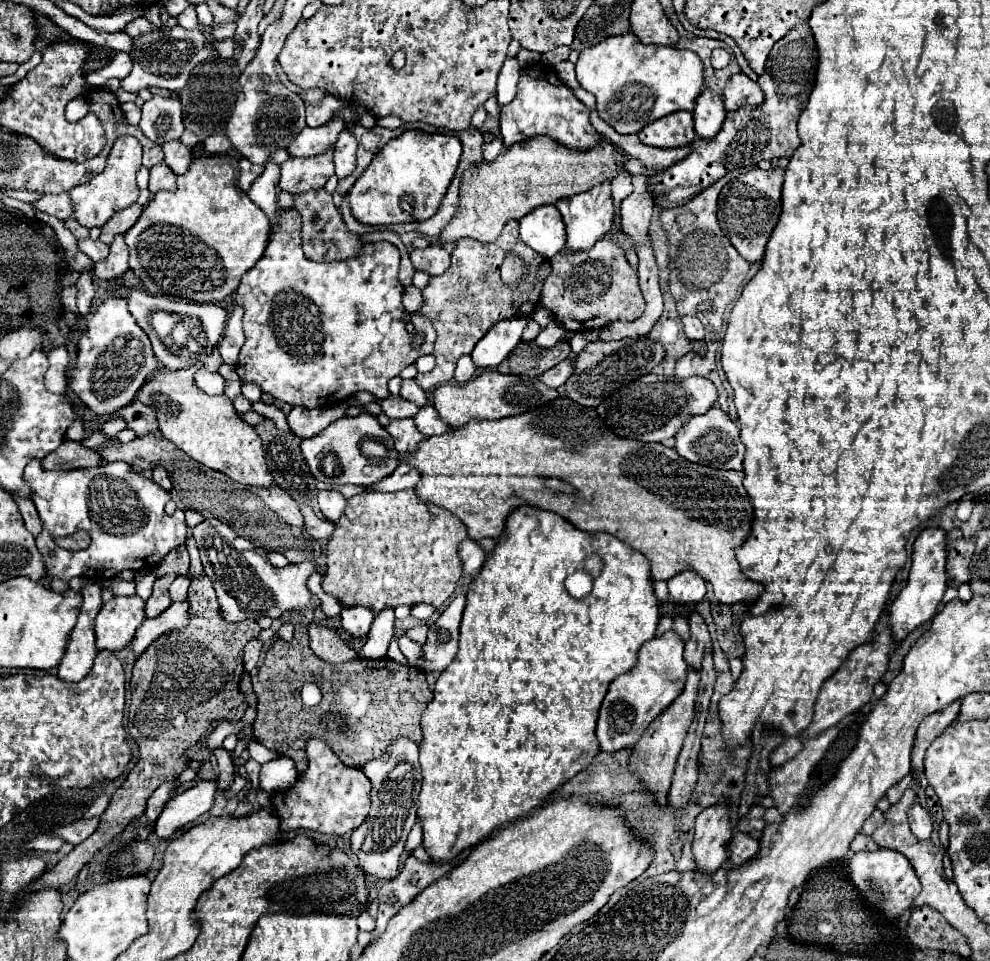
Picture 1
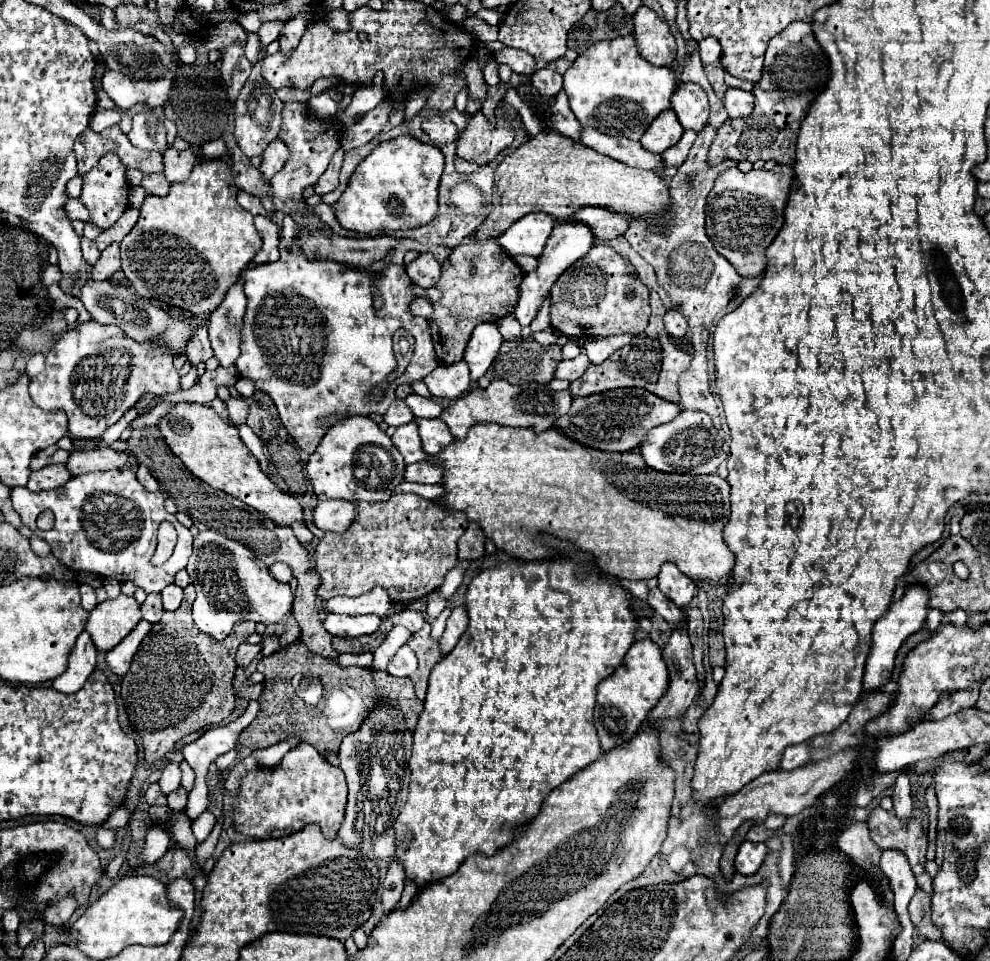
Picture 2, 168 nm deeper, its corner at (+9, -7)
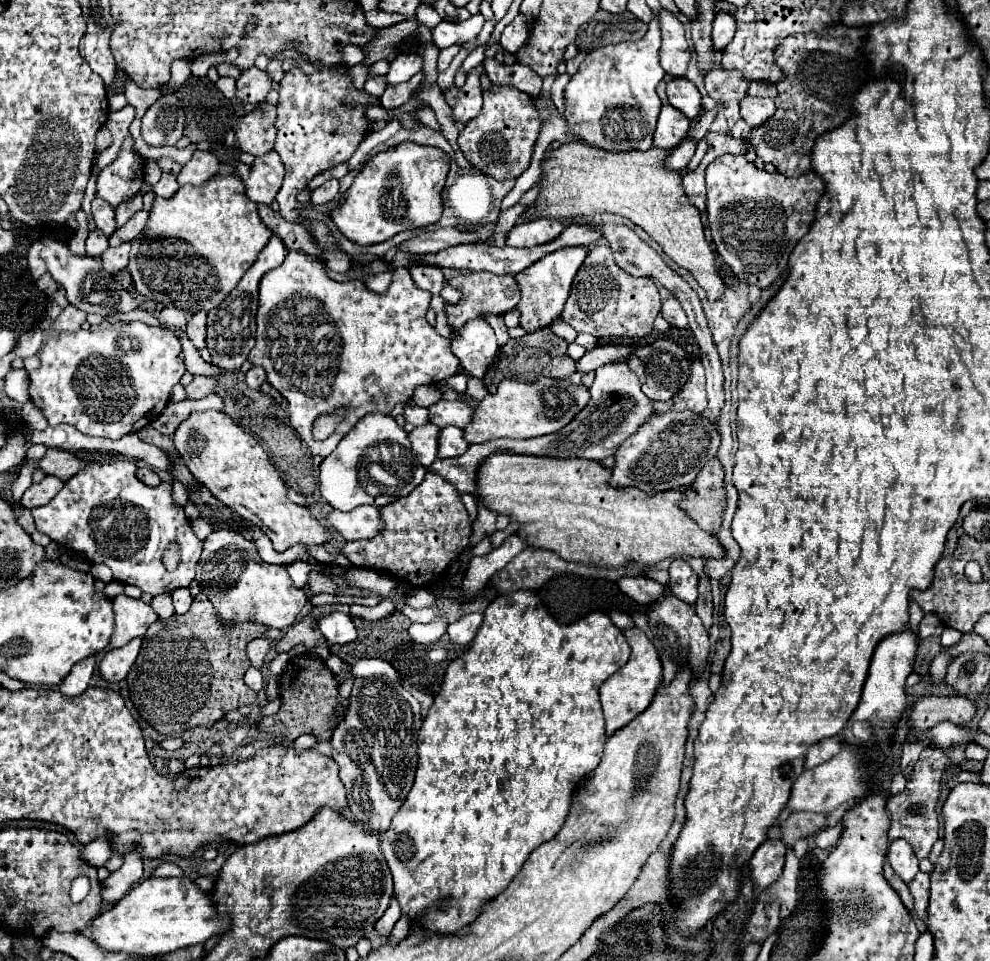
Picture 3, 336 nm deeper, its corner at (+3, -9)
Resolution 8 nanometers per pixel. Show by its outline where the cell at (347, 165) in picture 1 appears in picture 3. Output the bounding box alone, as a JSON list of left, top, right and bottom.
[311,179,339,205]

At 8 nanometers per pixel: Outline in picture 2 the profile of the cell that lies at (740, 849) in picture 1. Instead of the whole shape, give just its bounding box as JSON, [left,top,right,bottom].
[735,841,769,875]

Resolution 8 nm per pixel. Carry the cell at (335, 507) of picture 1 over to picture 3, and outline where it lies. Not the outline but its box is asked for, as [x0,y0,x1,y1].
[327,505,381,541]

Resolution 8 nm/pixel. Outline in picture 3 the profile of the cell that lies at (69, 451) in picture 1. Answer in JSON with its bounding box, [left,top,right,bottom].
[21,475,63,509]

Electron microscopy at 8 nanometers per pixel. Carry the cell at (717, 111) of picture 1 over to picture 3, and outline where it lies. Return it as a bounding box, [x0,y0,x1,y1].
[667,79,701,121]

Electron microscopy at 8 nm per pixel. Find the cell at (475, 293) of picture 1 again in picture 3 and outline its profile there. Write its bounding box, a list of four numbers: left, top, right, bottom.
[445,271,519,331]

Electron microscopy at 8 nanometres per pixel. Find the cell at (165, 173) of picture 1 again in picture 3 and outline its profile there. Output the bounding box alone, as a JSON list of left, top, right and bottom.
[153,173,179,197]

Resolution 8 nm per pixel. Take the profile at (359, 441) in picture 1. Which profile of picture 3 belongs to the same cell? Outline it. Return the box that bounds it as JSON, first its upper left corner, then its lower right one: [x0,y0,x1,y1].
[319,413,427,511]

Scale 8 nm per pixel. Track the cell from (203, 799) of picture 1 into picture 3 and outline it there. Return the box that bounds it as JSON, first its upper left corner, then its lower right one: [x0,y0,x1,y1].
[101,851,143,903]

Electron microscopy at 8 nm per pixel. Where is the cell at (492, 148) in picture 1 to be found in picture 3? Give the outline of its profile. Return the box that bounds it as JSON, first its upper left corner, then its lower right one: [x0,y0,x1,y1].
[459,85,539,179]

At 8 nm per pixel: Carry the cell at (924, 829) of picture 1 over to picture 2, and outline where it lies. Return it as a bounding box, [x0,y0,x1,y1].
[893,769,913,819]

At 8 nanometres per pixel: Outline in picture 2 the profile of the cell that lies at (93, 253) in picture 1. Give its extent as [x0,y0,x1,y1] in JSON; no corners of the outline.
[81,237,101,265]

